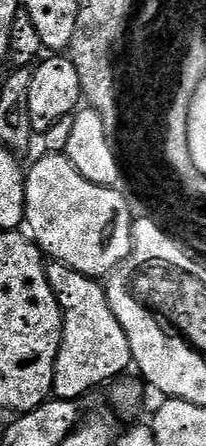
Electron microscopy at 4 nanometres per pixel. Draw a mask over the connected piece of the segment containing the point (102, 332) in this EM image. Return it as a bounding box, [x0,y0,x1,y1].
[46,260,132,402]

